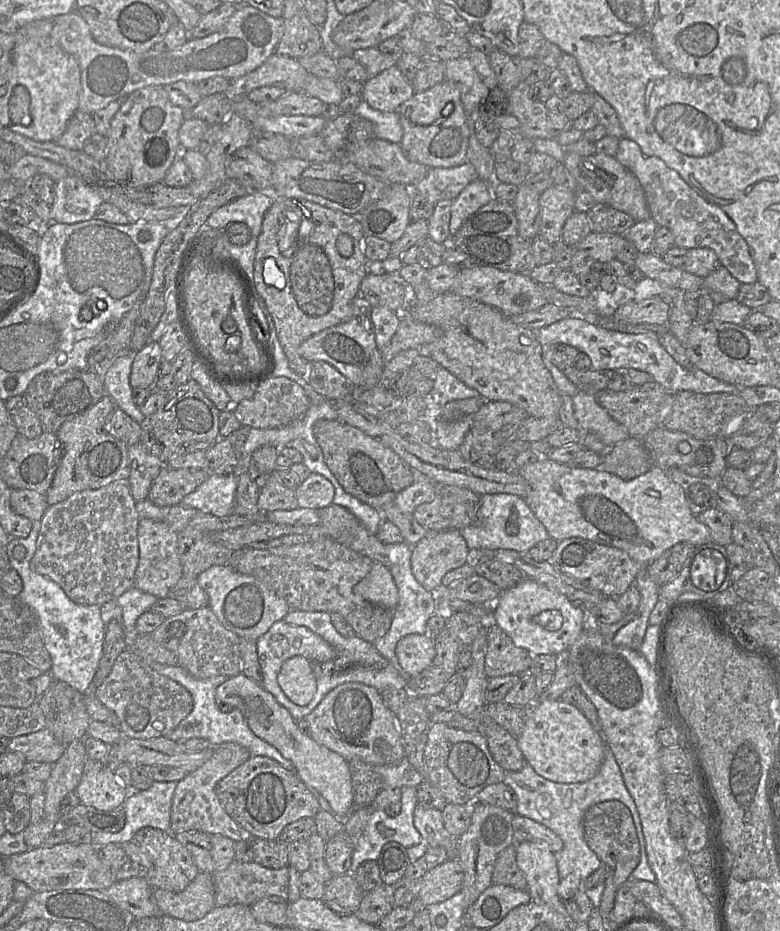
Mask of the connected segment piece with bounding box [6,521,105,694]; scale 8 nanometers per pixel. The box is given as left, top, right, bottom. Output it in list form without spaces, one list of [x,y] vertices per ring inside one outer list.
[[[40,521],[33,526],[26,538],[10,538],[6,550],[10,565],[20,575],[23,589],[18,601],[30,607],[52,660],[50,675],[54,680],[67,683],[80,693],[89,688],[102,658],[105,626],[99,605],[80,605],[73,602],[64,590],[49,577],[37,573],[33,568],[33,557],[41,529]]]

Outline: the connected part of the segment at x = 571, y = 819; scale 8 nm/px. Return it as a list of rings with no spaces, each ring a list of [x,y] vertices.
[[[606,749],[598,773],[592,779],[582,783],[557,783],[547,780],[537,774],[529,763],[526,763],[520,771],[506,771],[503,782],[512,788],[517,795],[518,805],[515,810],[517,815],[529,817],[545,825],[562,839],[564,847],[558,851],[559,863],[557,864],[560,879],[565,878],[570,873],[576,874],[581,879],[586,879],[602,865],[601,860],[585,841],[583,816],[585,811],[593,804],[605,800],[619,800],[632,813],[640,843],[640,861],[633,870],[631,878],[634,880],[656,882],[655,874],[648,864],[645,838],[639,812],[625,786],[621,770],[610,750]]]

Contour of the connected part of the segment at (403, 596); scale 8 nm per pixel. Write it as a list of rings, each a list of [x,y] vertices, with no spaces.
[[[403,542],[387,544],[385,547],[390,562],[389,570],[398,588],[399,603],[393,610],[393,621],[389,631],[372,645],[398,672],[404,672],[396,656],[396,646],[403,637],[409,634],[426,635],[428,633],[427,622],[437,611],[438,596],[436,592],[423,588],[413,575],[411,566],[413,546]]]

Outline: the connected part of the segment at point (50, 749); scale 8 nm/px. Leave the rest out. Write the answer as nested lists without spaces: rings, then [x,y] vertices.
[[[42,729],[11,738],[6,751],[21,753],[27,762],[54,764],[65,752],[67,745],[55,738],[51,731]]]

